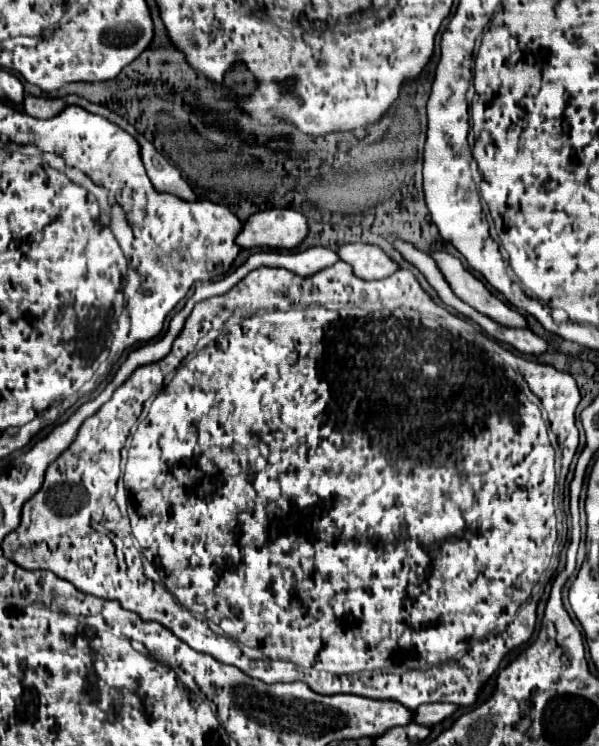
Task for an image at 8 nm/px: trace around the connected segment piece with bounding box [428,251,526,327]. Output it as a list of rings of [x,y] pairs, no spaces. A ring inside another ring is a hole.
[[[428,251],[428,255],[432,255],[444,279],[448,281],[452,291],[460,295],[464,303],[496,319],[498,323],[504,323],[506,327],[526,327],[526,319],[516,309],[512,309],[510,305],[500,301],[496,295],[492,295],[482,281],[478,281],[470,271],[462,267],[460,259],[452,257],[446,251]]]

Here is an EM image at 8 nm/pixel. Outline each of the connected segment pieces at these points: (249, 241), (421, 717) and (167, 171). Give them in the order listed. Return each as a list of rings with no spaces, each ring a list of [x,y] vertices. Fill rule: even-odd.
[[[264,209],[250,215],[236,237],[242,249],[294,249],[308,235],[308,221],[292,209]]]
[[[436,703],[436,705],[420,705],[412,717],[414,717],[414,723],[420,723],[424,727],[432,727],[440,721],[444,721],[446,717],[450,717],[458,707],[452,707],[448,703]]]
[[[136,135],[136,141],[140,143],[142,161],[144,161],[144,167],[146,167],[146,173],[150,177],[152,185],[162,193],[174,193],[176,197],[180,197],[184,201],[196,201],[196,193],[192,191],[188,181],[182,179],[180,171],[176,167],[172,167],[146,137]]]

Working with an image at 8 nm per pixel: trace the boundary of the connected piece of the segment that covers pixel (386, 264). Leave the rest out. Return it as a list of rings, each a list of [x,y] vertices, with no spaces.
[[[364,243],[340,245],[336,253],[342,261],[352,265],[354,275],[364,281],[390,277],[398,269],[398,265],[376,245],[364,245]]]

